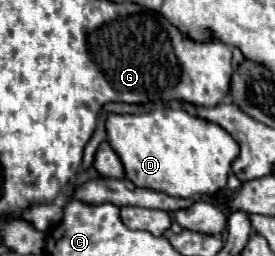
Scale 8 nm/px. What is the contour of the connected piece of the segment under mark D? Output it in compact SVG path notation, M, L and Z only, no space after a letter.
M171 106L141 114L107 114L105 132L125 168L125 178L139 188L169 192L177 198L205 196L225 188L231 162L239 156L239 144L221 126Z

